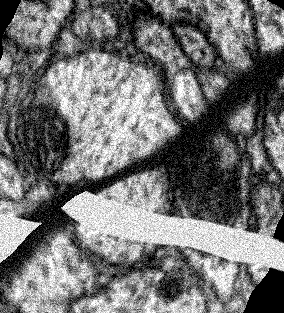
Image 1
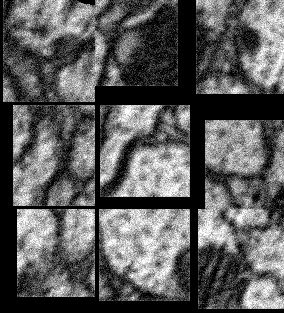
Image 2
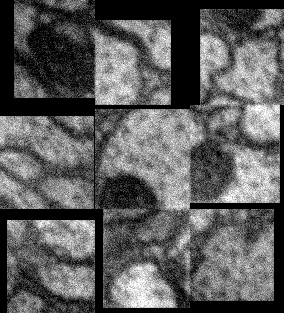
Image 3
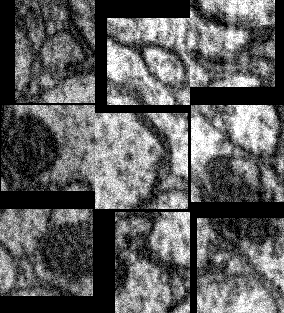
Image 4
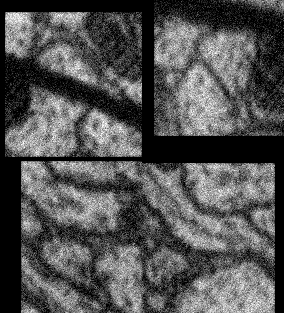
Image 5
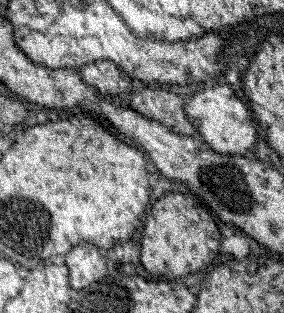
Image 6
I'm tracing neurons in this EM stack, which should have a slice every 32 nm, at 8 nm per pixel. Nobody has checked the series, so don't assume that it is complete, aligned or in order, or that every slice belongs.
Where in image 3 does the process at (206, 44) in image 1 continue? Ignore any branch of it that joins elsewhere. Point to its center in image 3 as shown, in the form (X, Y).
(19, 163)

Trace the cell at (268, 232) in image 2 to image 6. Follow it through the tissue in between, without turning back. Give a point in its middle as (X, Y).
(43, 305)

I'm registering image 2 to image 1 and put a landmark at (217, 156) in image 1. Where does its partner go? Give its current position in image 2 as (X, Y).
(135, 50)

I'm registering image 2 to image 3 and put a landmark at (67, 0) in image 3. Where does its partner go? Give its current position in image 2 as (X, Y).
(96, 51)

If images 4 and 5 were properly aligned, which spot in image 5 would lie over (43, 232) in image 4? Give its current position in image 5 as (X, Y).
(253, 57)

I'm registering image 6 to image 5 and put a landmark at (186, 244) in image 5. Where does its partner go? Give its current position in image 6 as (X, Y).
(20, 94)

